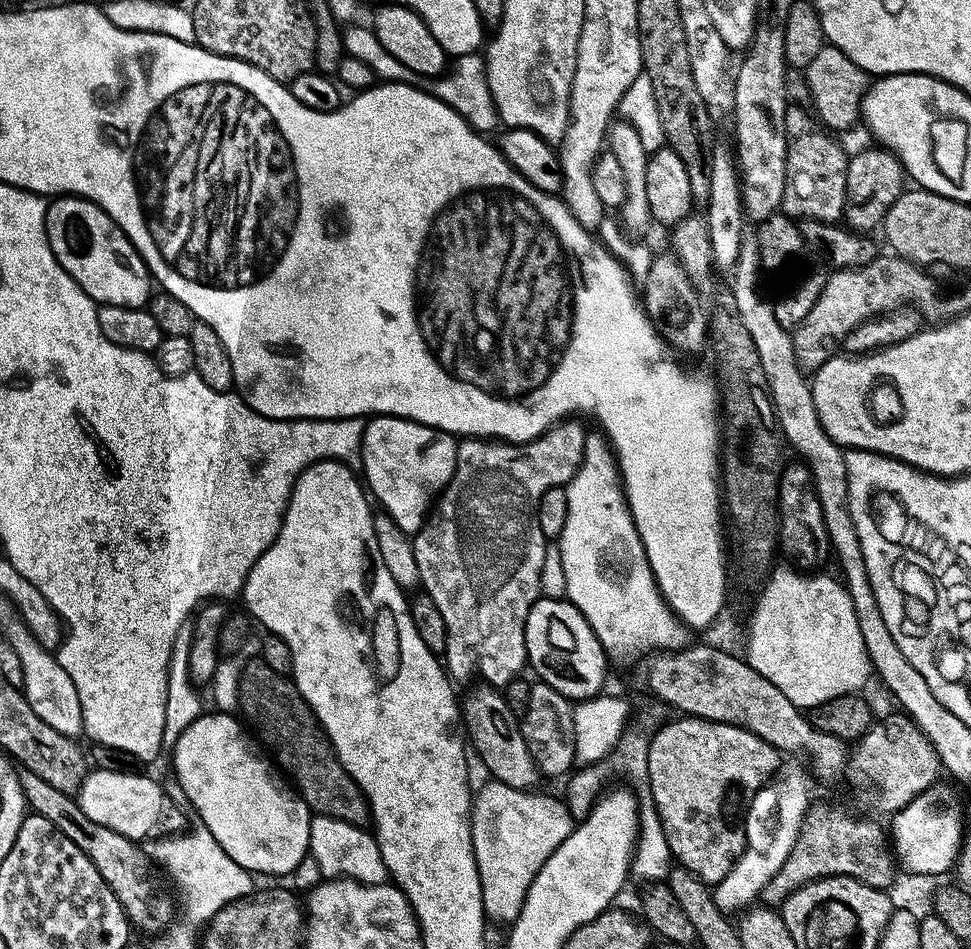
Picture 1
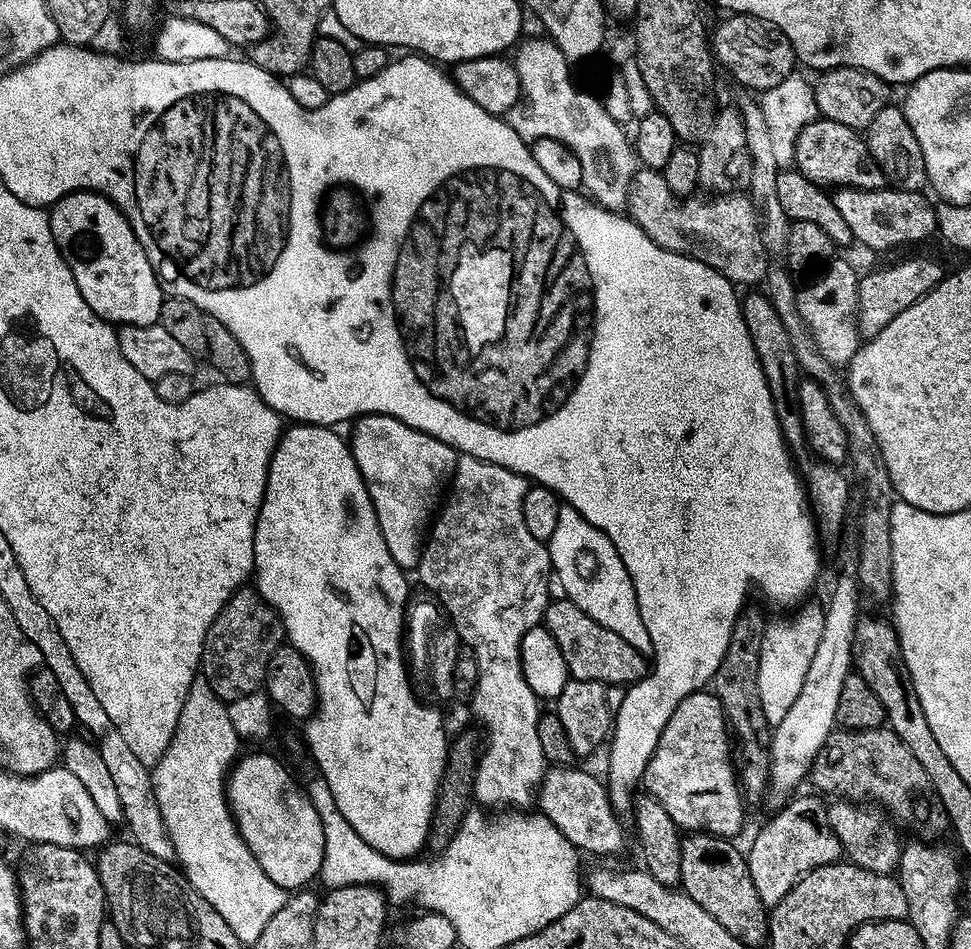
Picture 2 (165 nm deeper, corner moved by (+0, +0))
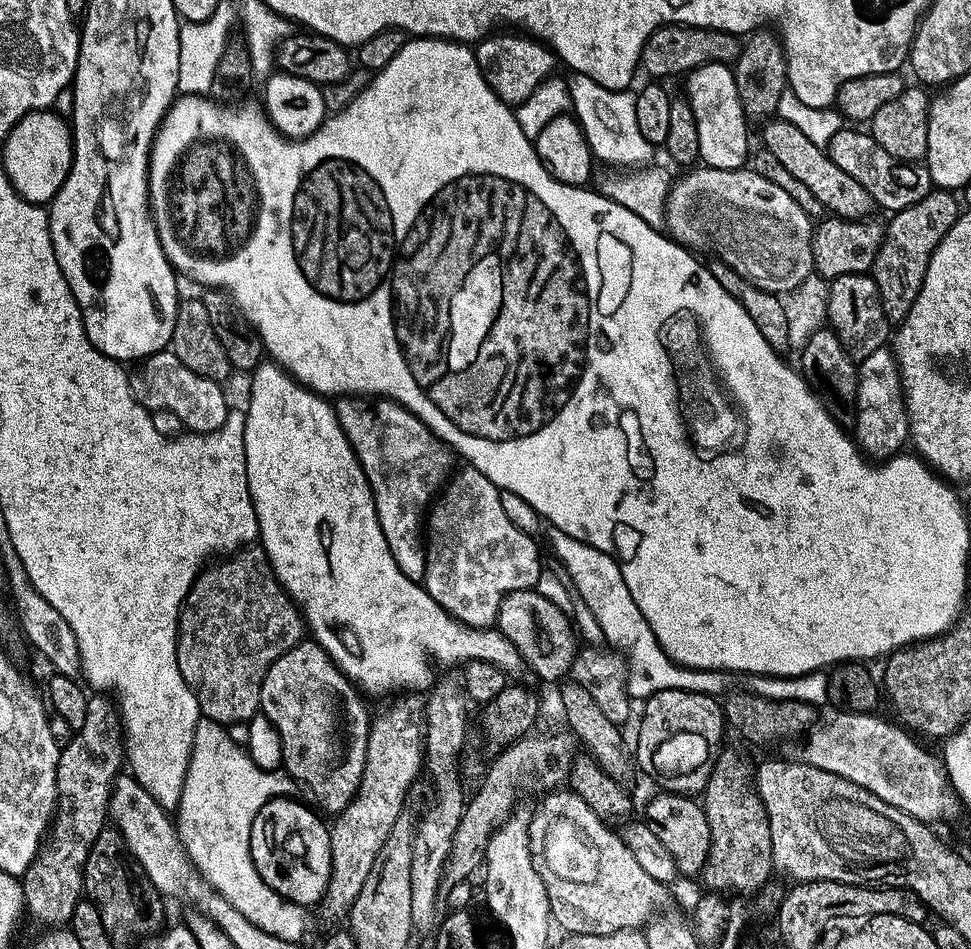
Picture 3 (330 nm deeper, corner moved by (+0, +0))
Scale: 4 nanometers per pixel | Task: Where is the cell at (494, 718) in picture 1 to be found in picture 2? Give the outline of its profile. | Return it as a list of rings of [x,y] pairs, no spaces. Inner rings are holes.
[[[556,766],[545,773],[544,789],[540,794],[541,813],[558,826],[579,851],[586,850],[598,856],[620,853],[626,846],[626,836],[608,796],[609,789],[602,780],[574,769]]]

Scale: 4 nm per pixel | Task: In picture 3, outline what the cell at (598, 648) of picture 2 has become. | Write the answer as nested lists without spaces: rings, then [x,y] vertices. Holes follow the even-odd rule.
[[[536,590],[515,592],[505,598],[500,607],[498,630],[519,650],[527,667],[532,667],[544,680],[563,681],[563,676],[577,667],[576,655],[582,644],[573,617]]]

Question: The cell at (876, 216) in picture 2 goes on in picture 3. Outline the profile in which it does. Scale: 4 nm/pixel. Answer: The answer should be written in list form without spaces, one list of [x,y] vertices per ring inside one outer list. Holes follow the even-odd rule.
[[[776,118],[765,123],[762,129],[763,147],[787,169],[787,172],[794,174],[794,177],[814,194],[824,207],[825,213],[841,220],[867,220],[873,215],[874,201],[870,193],[862,190],[862,186],[858,186],[858,182],[850,178],[850,174],[846,174],[839,166],[834,166],[827,151],[814,146],[814,142],[810,142],[810,138],[806,138],[806,134],[798,130],[798,126],[790,126],[790,122]]]

